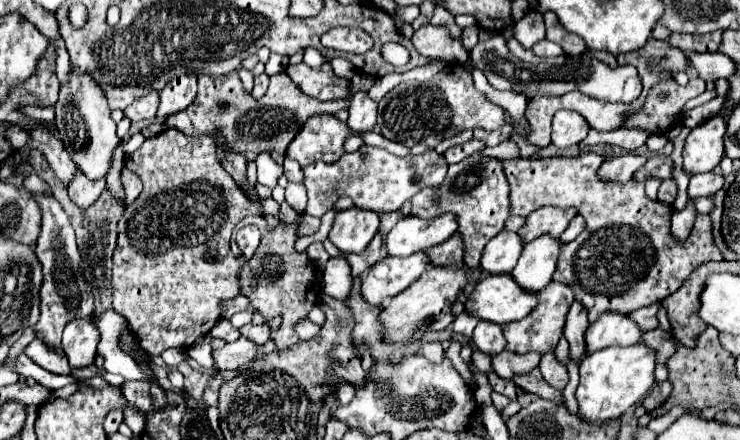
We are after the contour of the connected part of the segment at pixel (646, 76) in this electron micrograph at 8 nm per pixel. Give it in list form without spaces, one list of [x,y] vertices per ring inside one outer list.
[[[654,37],[648,39],[648,43],[638,49],[636,53],[624,53],[618,57],[618,63],[620,65],[634,65],[640,73],[640,81],[644,81],[644,91],[642,91],[642,99],[646,99],[644,95],[648,95],[648,91],[652,89],[652,85],[656,85],[658,81],[666,81],[666,79],[672,79],[672,75],[676,71],[688,71],[688,55],[682,51],[682,49],[676,49],[672,47],[670,43],[666,41],[658,41]]]

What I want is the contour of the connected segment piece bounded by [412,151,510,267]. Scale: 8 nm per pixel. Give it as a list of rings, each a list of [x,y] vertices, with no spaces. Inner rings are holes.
[[[480,151],[472,153],[470,157],[454,165],[454,180],[446,177],[439,187],[426,187],[412,197],[412,215],[424,219],[446,211],[454,211],[458,215],[458,233],[464,239],[464,263],[468,267],[480,265],[480,253],[484,245],[504,229],[510,217],[510,185],[504,177],[502,161],[496,157],[484,161],[482,157],[484,155]]]

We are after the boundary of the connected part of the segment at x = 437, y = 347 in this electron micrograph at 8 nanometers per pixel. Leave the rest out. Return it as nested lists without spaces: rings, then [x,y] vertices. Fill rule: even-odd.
[[[440,341],[424,343],[424,345],[420,347],[420,351],[422,351],[422,355],[424,355],[424,357],[428,355],[432,363],[440,363],[440,361],[444,359],[444,349],[442,349],[442,343],[440,343]]]

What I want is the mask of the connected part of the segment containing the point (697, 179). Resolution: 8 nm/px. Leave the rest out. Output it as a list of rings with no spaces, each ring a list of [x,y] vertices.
[[[700,173],[690,177],[688,195],[690,197],[702,197],[702,195],[714,195],[724,187],[724,177],[718,173]]]

